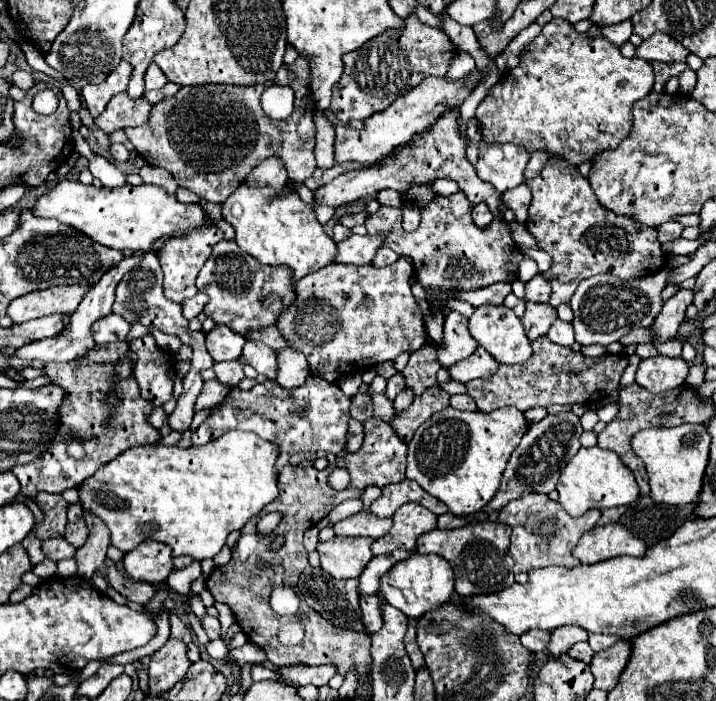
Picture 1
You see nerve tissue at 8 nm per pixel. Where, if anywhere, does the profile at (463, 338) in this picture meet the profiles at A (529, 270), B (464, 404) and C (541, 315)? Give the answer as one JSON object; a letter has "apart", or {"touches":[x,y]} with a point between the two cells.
{"A":"apart","B":"apart","C":"apart"}

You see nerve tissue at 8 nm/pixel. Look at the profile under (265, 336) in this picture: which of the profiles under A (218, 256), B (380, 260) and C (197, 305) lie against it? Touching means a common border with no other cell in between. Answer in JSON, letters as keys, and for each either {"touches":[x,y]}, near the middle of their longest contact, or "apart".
{"A":{"touches":[258,327]},"B":"apart","C":"apart"}

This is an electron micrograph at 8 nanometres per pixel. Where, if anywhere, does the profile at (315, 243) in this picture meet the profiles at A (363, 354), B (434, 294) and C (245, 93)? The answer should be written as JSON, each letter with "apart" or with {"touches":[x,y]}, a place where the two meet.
{"A":{"touches":[313,271]},"B":"apart","C":{"touches":[232,192]}}

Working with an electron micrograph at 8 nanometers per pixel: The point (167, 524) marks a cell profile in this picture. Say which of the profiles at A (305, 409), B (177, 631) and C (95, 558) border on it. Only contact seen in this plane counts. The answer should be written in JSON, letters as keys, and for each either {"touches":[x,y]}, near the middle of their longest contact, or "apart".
{"A":{"touches":[242,430]},"B":"apart","C":{"touches":[102,521]}}

